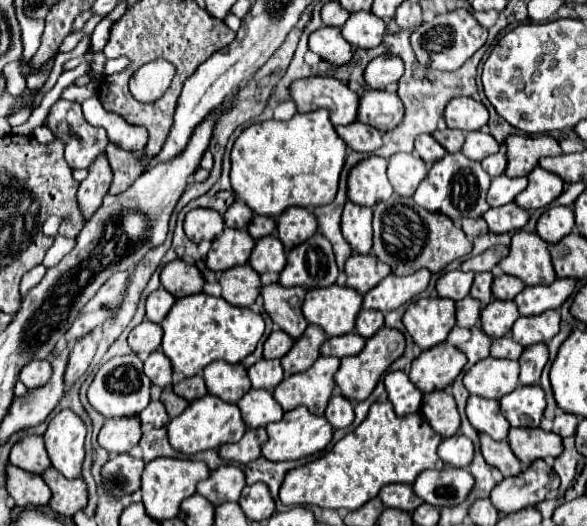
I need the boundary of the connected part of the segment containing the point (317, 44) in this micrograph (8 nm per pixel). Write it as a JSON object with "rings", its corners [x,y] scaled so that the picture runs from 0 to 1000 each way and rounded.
{"rings":[[[549,49],[545,57],[528,65],[528,95],[542,103],[549,114],[566,118],[572,125],[589,122],[600,110],[600,87],[583,72],[579,53]]]}

